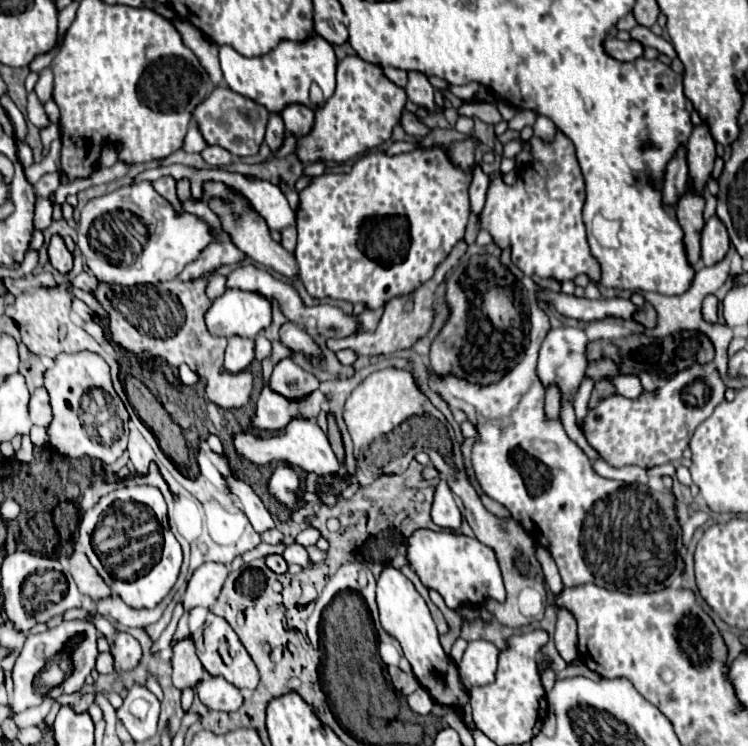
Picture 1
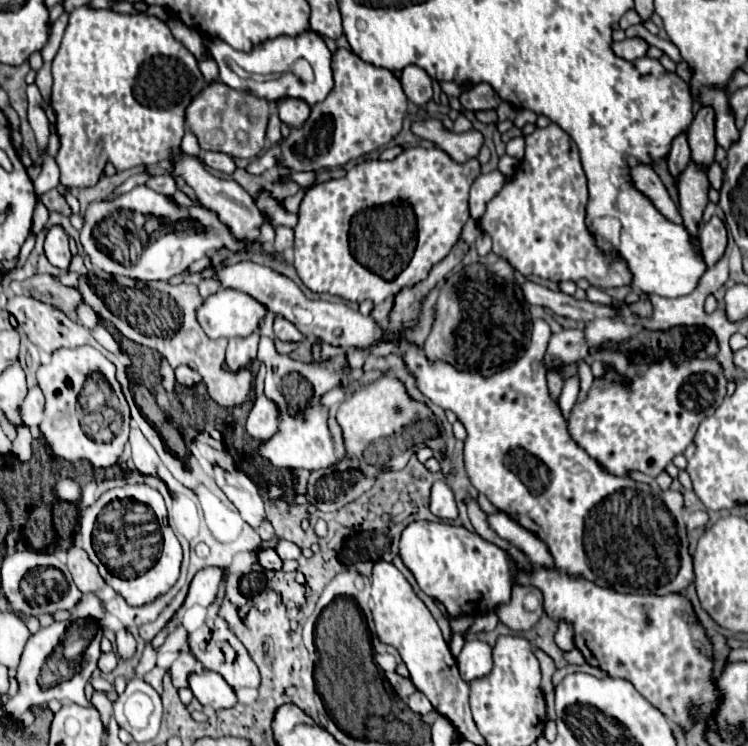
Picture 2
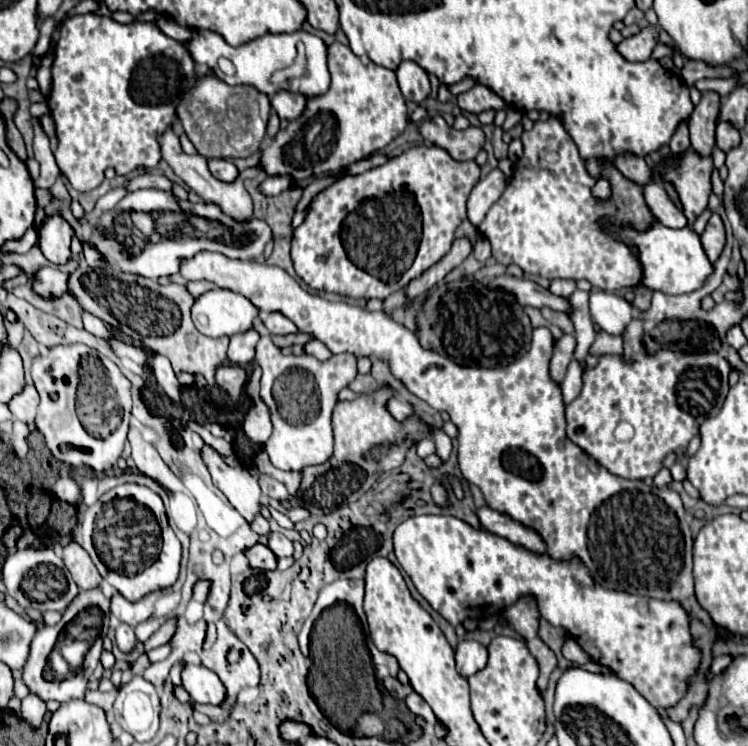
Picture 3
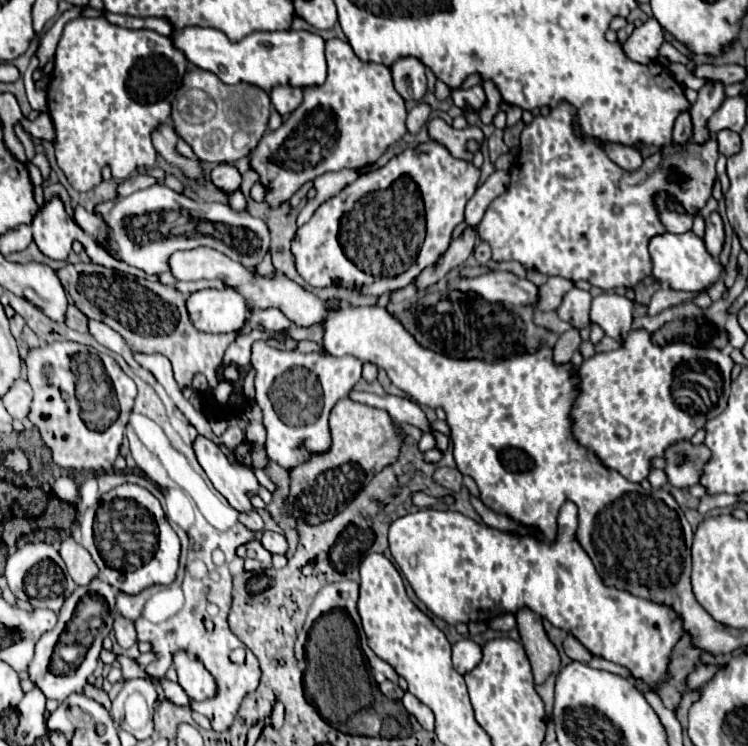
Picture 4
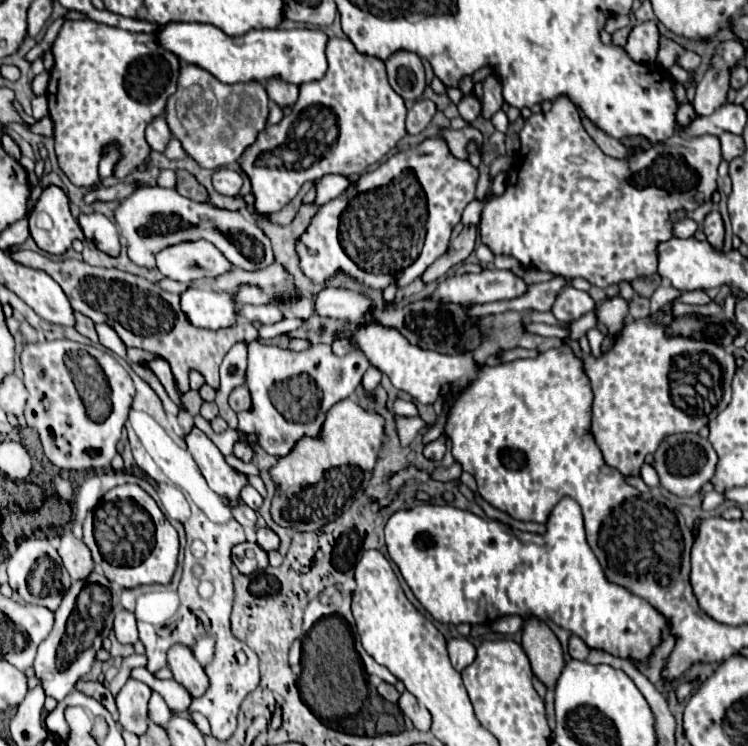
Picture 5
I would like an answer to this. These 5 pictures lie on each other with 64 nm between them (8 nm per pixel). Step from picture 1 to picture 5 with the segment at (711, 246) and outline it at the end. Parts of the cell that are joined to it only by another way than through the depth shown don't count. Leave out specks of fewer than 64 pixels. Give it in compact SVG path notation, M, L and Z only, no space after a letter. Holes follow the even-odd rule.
M714 208L714 210L706 216L706 220L702 222L702 230L704 230L708 242L710 242L716 250L720 250L722 244L724 244L724 224L722 224L722 216L720 216L720 212L718 212L716 208Z

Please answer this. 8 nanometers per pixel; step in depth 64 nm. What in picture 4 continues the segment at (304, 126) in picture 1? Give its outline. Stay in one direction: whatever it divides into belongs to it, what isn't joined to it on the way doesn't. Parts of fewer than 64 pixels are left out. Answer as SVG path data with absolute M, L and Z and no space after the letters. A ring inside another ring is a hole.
M274 86L270 90L270 100L276 106L276 110L284 116L294 112L302 102L302 88L294 86Z

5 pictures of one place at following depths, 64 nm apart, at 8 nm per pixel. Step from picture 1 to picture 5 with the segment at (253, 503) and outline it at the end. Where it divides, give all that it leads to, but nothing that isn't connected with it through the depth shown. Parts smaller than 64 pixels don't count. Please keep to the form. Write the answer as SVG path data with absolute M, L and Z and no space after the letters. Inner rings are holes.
M196 426L186 434L184 440L210 490L220 496L226 496L232 504L236 504L240 500L240 490L248 484L246 478L226 464L216 444Z

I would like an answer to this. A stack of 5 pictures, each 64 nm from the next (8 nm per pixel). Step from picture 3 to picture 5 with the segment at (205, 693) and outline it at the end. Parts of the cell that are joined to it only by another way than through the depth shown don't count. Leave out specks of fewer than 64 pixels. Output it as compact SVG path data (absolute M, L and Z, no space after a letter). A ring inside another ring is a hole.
M174 644L168 650L166 660L168 660L168 668L172 670L174 680L182 684L192 694L192 698L198 698L206 692L206 686L208 686L206 672L198 664L198 660L192 656L188 646Z

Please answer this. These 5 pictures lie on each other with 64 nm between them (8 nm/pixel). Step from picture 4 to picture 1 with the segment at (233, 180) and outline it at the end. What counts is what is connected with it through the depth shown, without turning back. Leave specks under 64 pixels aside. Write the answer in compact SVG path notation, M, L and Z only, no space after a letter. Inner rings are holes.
M206 146L202 150L202 158L210 168L224 168L232 164L232 154L228 150L222 150L220 146Z

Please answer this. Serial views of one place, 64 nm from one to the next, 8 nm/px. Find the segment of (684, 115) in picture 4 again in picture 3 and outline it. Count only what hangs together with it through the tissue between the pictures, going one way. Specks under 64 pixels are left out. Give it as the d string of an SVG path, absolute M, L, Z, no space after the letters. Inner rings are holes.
M680 122L674 136L672 136L672 142L670 142L670 150L676 154L676 156L682 156L686 150L690 148L690 138L688 138L688 122Z

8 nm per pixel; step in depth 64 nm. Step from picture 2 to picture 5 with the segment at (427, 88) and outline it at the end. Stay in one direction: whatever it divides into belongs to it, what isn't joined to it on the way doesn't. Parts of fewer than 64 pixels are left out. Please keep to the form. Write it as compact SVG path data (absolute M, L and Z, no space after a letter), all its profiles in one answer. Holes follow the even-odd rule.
M398 50L386 60L386 70L390 86L394 88L396 94L400 94L404 100L422 98L422 92L426 88L426 78L418 54L408 50Z

